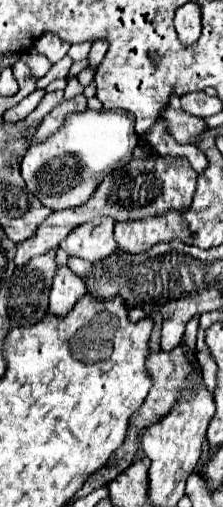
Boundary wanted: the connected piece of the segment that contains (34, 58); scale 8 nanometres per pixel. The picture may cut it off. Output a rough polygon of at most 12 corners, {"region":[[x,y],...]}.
{"region":[[24,52],[22,60],[36,80],[50,70],[52,62],[38,52]]}

